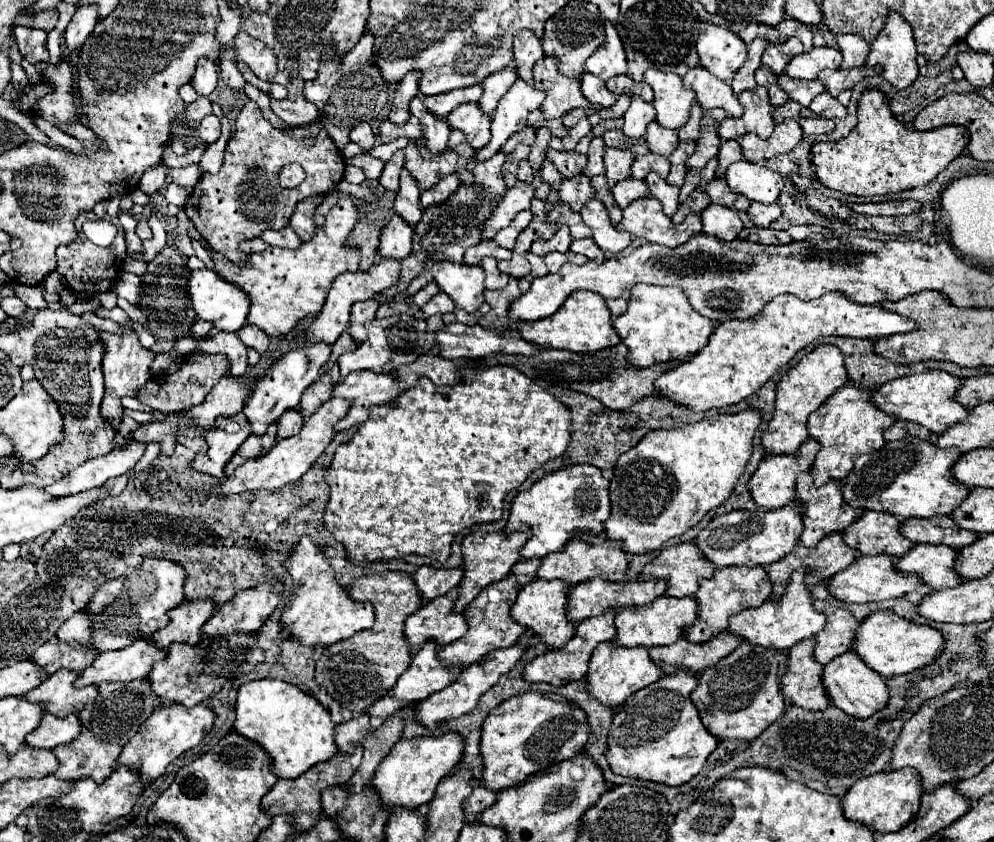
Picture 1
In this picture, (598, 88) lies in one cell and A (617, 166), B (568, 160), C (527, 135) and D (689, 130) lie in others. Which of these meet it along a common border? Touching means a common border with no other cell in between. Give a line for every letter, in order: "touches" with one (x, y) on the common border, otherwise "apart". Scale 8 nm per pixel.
A: apart
B: apart
C: apart
D: apart

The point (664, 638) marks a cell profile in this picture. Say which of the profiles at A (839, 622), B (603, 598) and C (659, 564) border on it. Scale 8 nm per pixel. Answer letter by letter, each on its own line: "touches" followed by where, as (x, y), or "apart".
A: apart
B: touches (640, 605)
C: touches (678, 596)

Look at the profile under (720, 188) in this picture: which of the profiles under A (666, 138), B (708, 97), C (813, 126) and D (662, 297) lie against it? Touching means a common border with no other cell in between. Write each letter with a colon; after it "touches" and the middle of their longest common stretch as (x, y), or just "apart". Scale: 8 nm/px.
A: apart
B: apart
C: apart
D: apart

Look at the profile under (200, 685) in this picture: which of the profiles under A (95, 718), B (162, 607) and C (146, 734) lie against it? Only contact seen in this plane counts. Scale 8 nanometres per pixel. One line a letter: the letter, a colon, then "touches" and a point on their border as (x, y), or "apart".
A: touches (154, 691)
B: apart
C: touches (183, 704)

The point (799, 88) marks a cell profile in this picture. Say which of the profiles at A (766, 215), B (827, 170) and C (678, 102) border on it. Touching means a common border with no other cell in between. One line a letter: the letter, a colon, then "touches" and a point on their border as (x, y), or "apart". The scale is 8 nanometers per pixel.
A: apart
B: apart
C: apart

